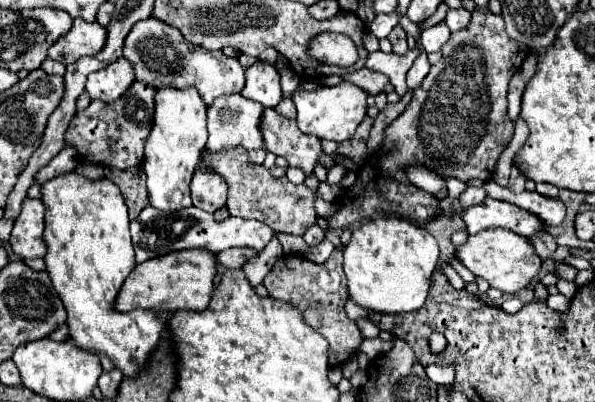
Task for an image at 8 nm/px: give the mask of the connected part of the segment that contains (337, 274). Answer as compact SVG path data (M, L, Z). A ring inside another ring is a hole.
M335 250L331 258L323 264L315 264L307 260L305 256L299 254L287 254L281 256L271 272L263 280L267 292L275 300L283 300L303 312L305 322L321 332L327 342L329 342L329 364L331 366L341 366L347 358L355 356L359 352L359 346L363 342L361 332L353 320L349 320L345 312L345 302L347 302L347 278L343 272L343 252Z

